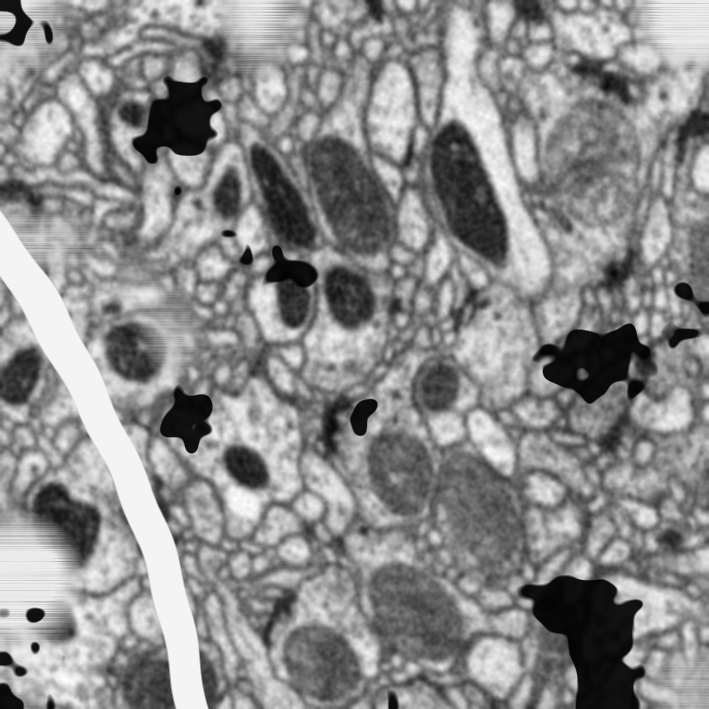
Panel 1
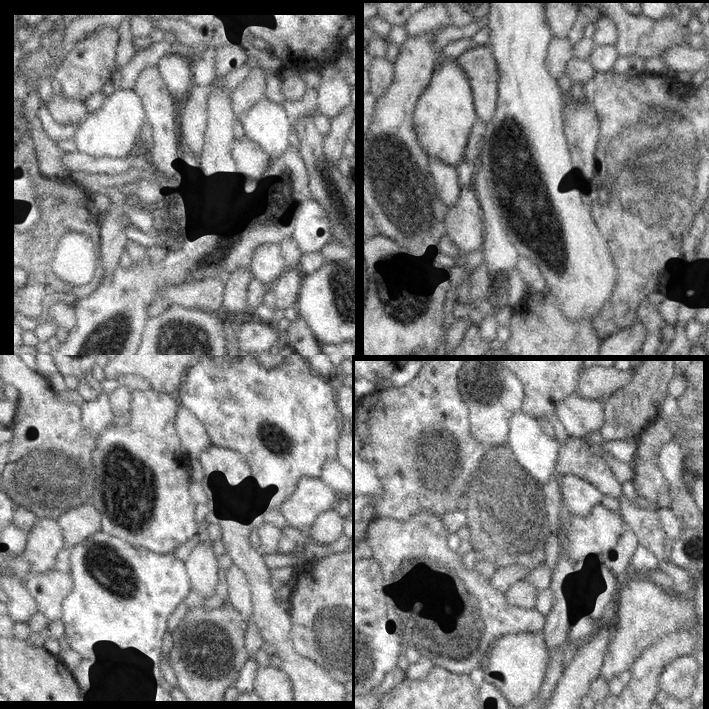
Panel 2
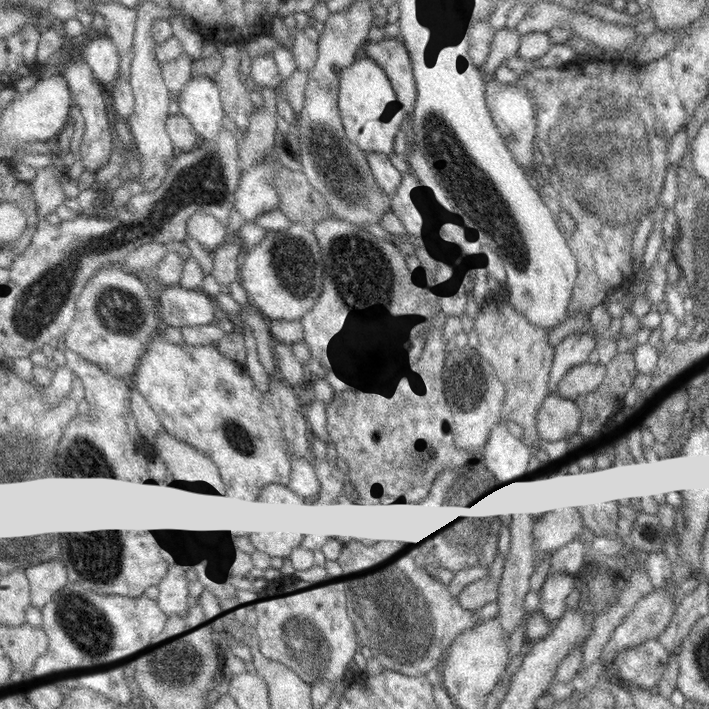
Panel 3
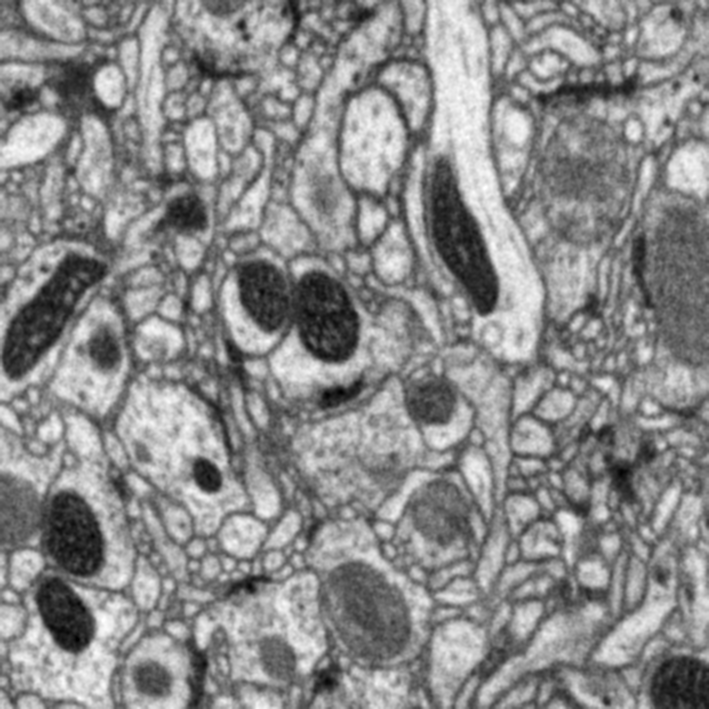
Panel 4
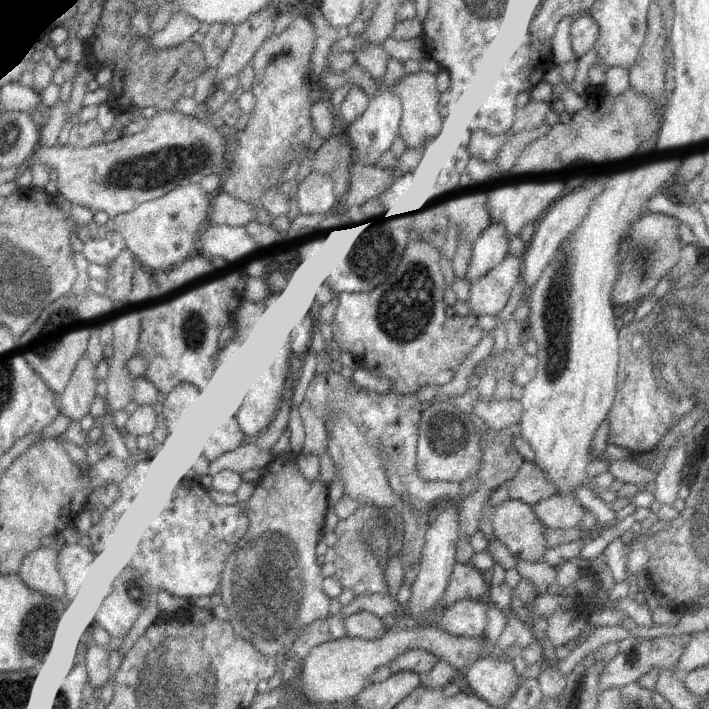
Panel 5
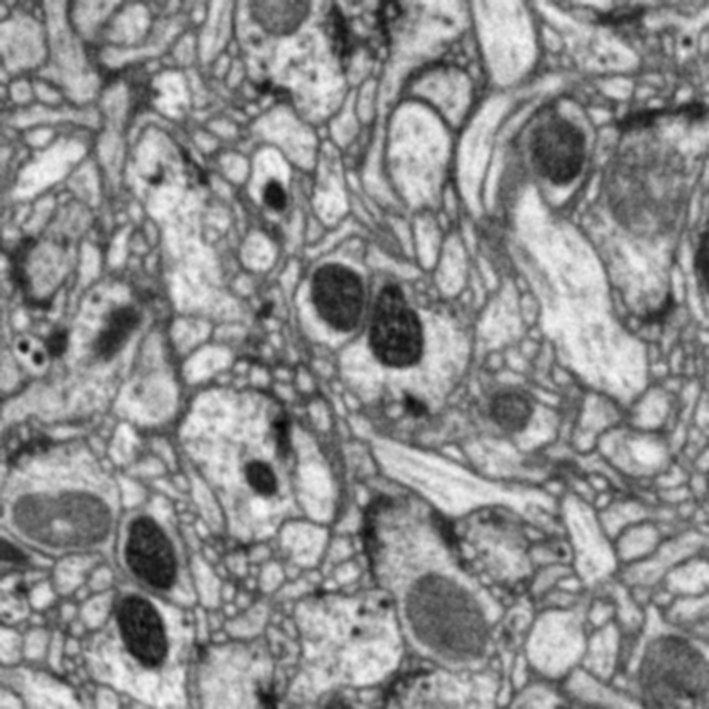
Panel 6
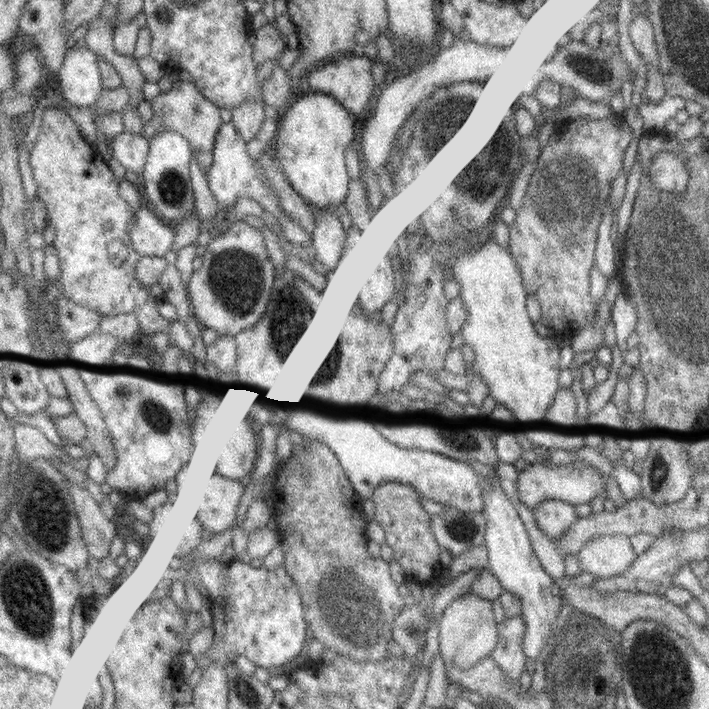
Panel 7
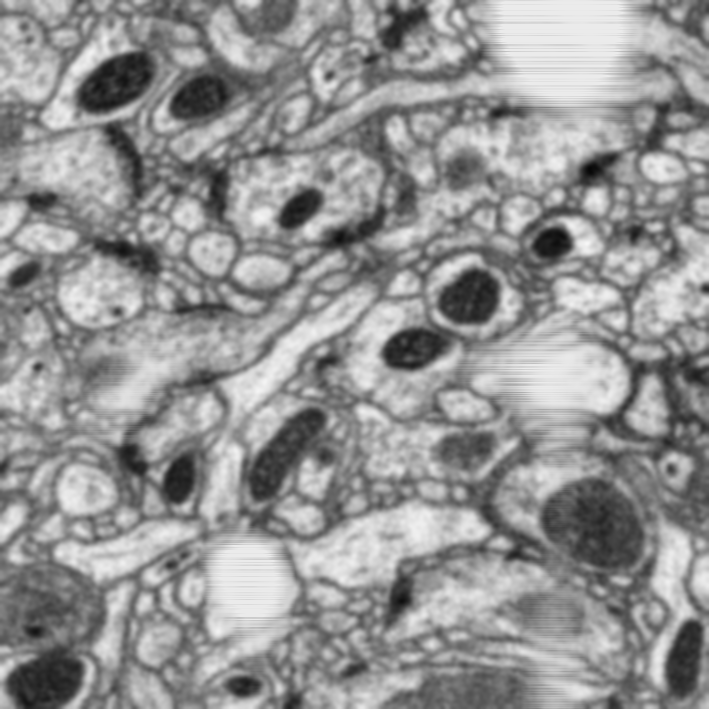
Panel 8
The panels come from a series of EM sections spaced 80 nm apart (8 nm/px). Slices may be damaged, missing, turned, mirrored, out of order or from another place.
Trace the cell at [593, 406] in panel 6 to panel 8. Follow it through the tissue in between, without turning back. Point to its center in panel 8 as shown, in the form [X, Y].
[307, 518]

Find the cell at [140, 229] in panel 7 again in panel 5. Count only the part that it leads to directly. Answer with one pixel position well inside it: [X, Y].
[317, 195]

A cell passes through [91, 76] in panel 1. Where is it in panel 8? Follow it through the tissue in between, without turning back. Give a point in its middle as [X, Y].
[661, 169]

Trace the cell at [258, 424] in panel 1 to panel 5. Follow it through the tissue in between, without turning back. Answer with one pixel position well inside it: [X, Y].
[183, 315]

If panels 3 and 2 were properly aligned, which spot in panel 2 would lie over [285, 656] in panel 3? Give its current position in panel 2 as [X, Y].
[318, 653]

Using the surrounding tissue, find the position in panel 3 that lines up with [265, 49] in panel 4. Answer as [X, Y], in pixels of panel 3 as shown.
[260, 20]

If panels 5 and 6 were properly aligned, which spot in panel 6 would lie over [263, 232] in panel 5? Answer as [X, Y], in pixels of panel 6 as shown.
[237, 322]

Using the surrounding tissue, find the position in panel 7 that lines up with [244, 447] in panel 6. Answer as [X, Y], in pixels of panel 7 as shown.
[144, 391]

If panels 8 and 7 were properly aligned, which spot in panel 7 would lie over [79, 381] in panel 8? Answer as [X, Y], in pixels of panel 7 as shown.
[359, 634]

